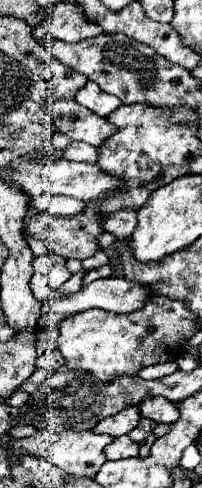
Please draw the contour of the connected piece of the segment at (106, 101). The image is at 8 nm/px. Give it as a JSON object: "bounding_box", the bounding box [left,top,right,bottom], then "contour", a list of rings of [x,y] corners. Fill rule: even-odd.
{"bounding_box":[75,82,121,118],"contour":[[[87,82],[87,84],[77,92],[75,100],[77,100],[81,106],[89,108],[91,112],[95,112],[97,116],[103,116],[103,118],[107,118],[115,108],[121,106],[121,100],[119,100],[119,98],[103,92],[95,82]]]}

